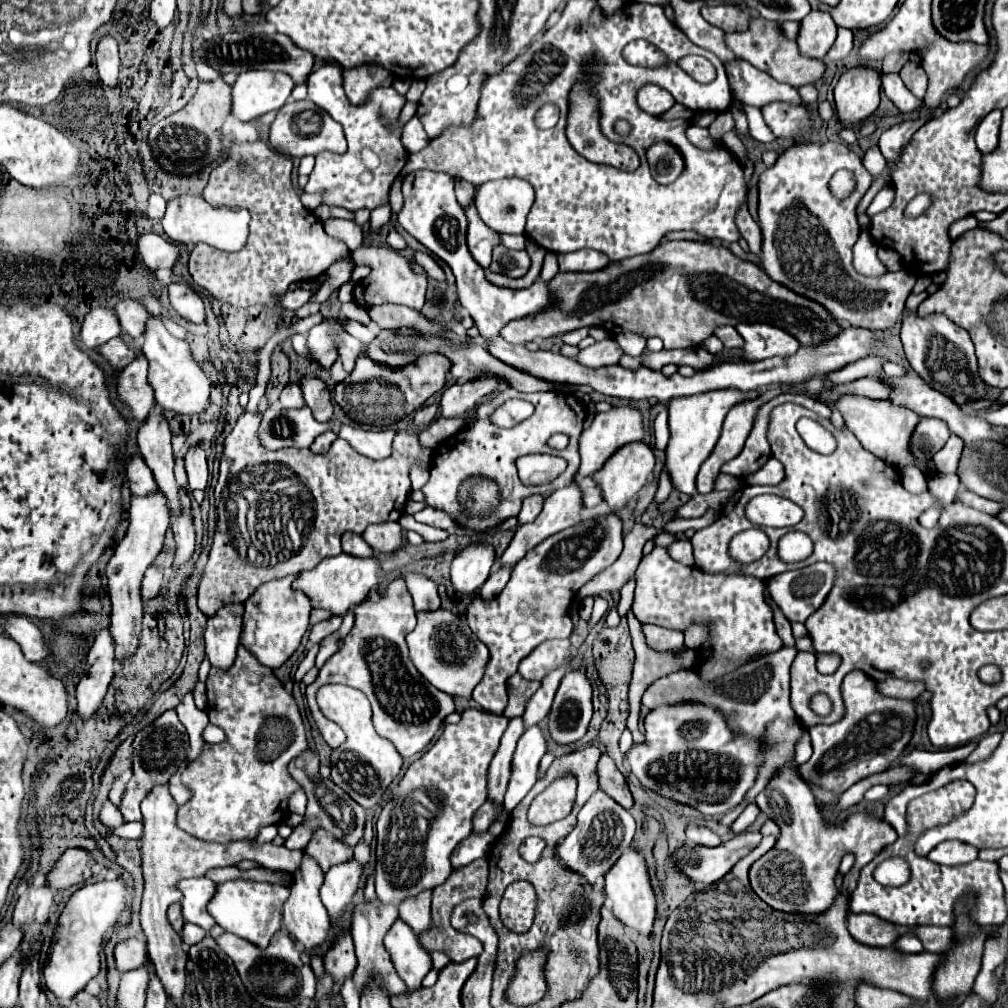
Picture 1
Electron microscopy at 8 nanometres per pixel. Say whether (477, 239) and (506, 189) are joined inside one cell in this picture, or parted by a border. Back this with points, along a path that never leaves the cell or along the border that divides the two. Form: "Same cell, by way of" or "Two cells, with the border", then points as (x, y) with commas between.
Two cells, with the border (475, 200), (476, 209), (484, 223), (501, 234)

